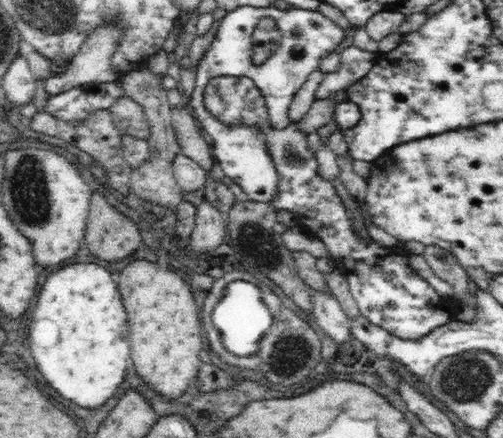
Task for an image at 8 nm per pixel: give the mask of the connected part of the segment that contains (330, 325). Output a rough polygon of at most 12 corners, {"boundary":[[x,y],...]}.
{"boundary":[[313,290],[315,321],[340,344],[352,339],[351,319],[334,295]]}

